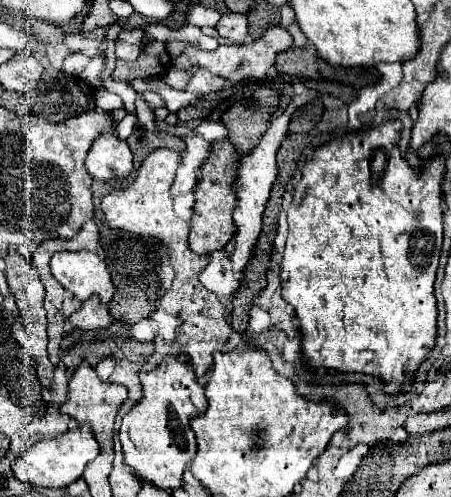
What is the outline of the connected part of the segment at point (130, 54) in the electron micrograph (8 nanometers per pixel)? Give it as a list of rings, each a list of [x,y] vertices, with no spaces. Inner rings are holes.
[[[117,42],[115,44],[115,56],[121,58],[121,60],[137,60],[139,54],[141,54],[141,48],[139,46],[123,44],[123,42]]]

